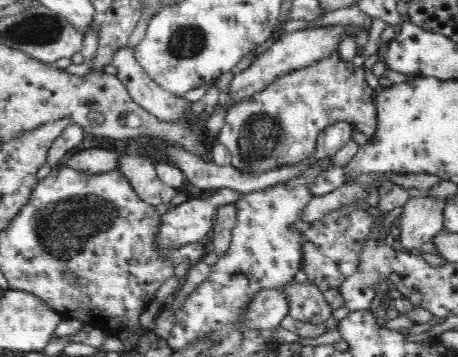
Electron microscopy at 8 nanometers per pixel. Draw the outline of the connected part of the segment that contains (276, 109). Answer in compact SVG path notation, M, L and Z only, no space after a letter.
M338 51L315 62L310 67L287 73L270 83L260 92L241 100L227 110L225 125L216 135L232 155L231 165L245 173L263 173L281 166L299 164L313 155L318 133L335 122L349 122L372 138L377 131L377 110L373 105L373 82L364 68L356 67L351 61L341 59Z

